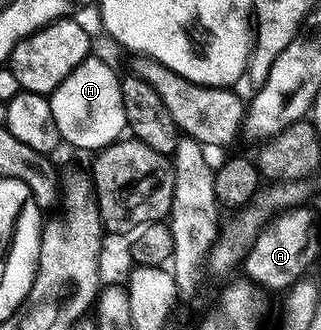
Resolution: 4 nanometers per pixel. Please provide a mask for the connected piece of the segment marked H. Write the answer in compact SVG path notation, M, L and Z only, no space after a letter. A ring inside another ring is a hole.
M97 55L85 57L80 67L66 76L64 83L49 94L52 119L56 119L59 138L78 149L101 151L127 132L122 102L122 77Z

